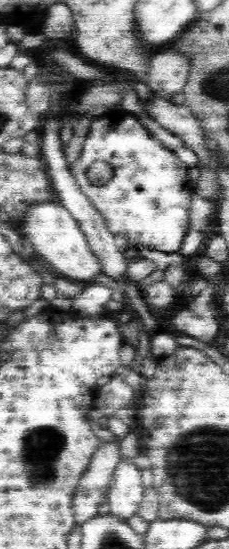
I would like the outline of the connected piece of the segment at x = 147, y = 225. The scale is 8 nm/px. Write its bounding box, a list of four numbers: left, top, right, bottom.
[71,108,194,254]

